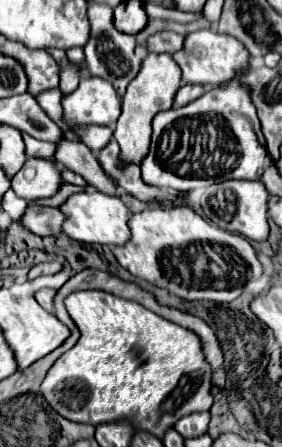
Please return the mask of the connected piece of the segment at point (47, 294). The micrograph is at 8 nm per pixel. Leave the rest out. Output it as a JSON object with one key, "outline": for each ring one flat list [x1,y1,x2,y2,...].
{"outline":[[39,289,39,291,35,293,35,299,37,299,37,303,39,303,45,311,53,313,53,311,55,311,55,309,53,309,55,293,57,293,57,289]]}

